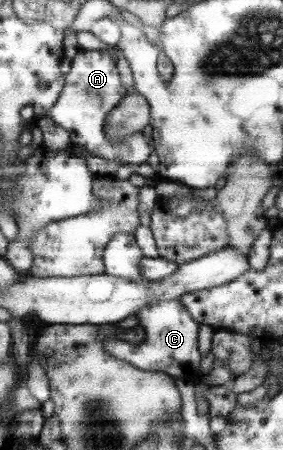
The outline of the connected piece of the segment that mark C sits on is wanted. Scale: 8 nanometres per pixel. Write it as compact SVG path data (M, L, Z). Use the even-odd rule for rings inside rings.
M179 299L156 300L156 303L146 304L135 315L138 318L138 326L145 331L145 340L136 344L133 352L127 352L127 356L121 356L125 358L124 362L141 370L166 372L175 378L201 376L199 363L202 356L198 349L200 324L191 318Z

